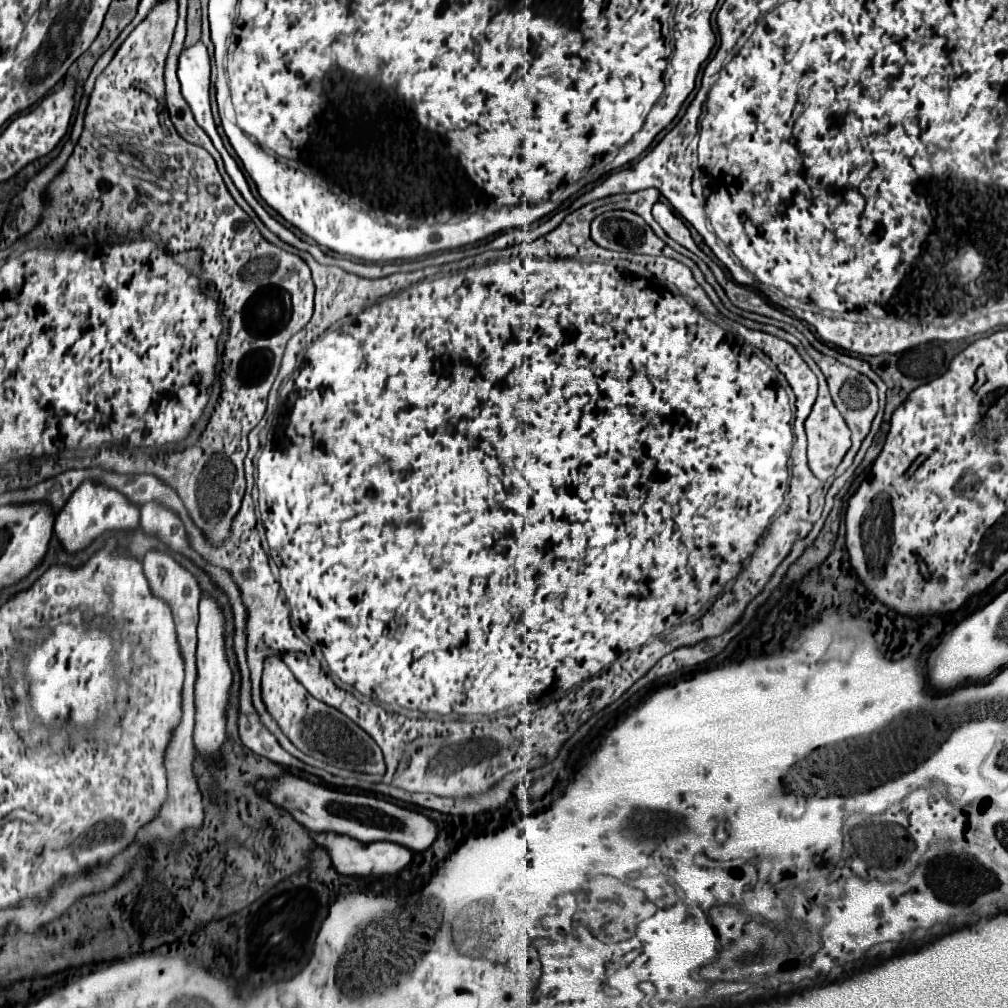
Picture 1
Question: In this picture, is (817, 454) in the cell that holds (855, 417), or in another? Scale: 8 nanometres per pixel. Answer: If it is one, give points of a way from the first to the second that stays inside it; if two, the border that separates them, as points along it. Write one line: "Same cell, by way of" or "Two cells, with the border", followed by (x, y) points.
Two cells, with the border (832, 399), (851, 431), (851, 447), (846, 455)

